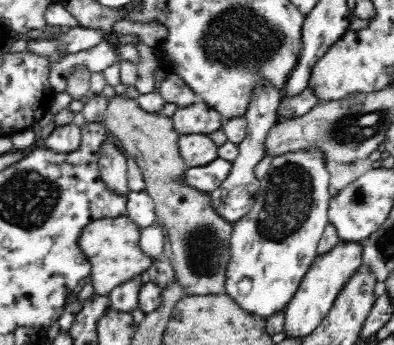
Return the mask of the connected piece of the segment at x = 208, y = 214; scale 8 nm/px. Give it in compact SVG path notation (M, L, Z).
M116 93L107 98L102 123L120 144L125 157L133 158L143 174L146 192L155 202L157 222L165 230L165 258L173 261L175 277L182 282L187 295L224 294L223 266L231 223L211 209L206 193L177 182L186 166L178 152L179 132L173 118L148 112L140 107L137 99Z

